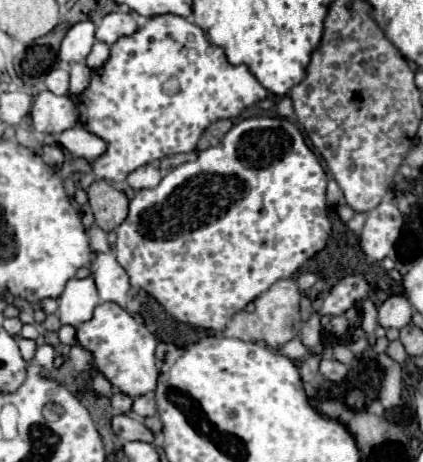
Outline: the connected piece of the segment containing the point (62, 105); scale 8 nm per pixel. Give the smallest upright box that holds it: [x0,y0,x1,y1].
[29,89,79,135]

